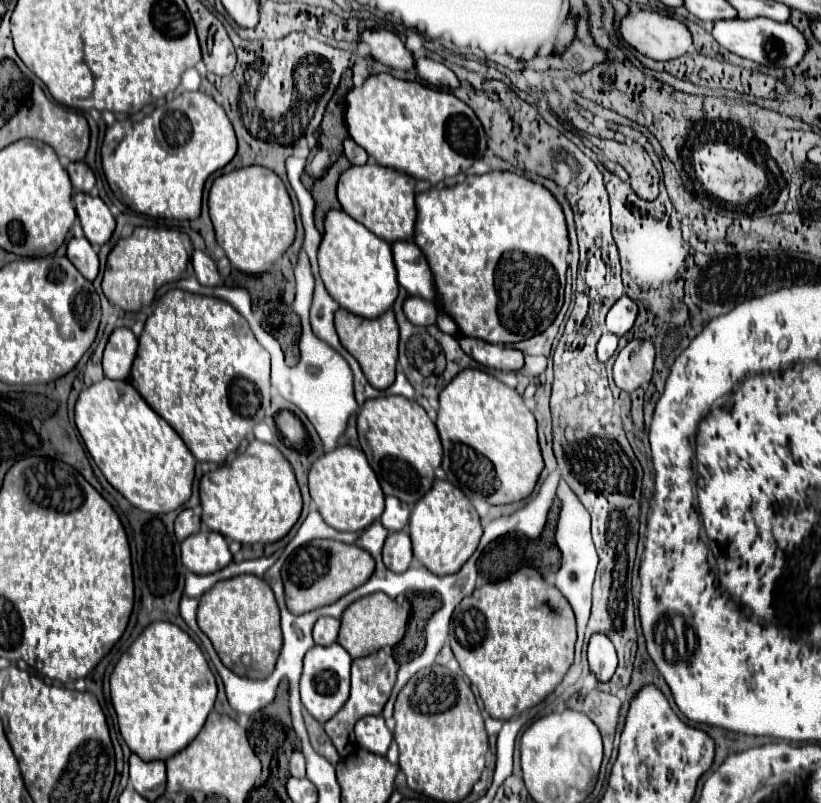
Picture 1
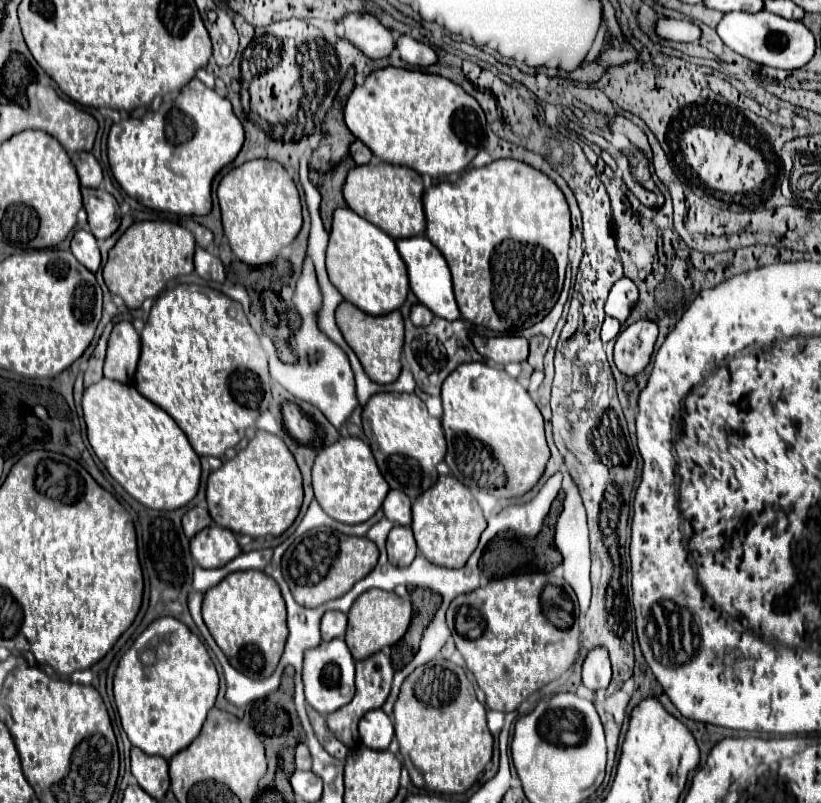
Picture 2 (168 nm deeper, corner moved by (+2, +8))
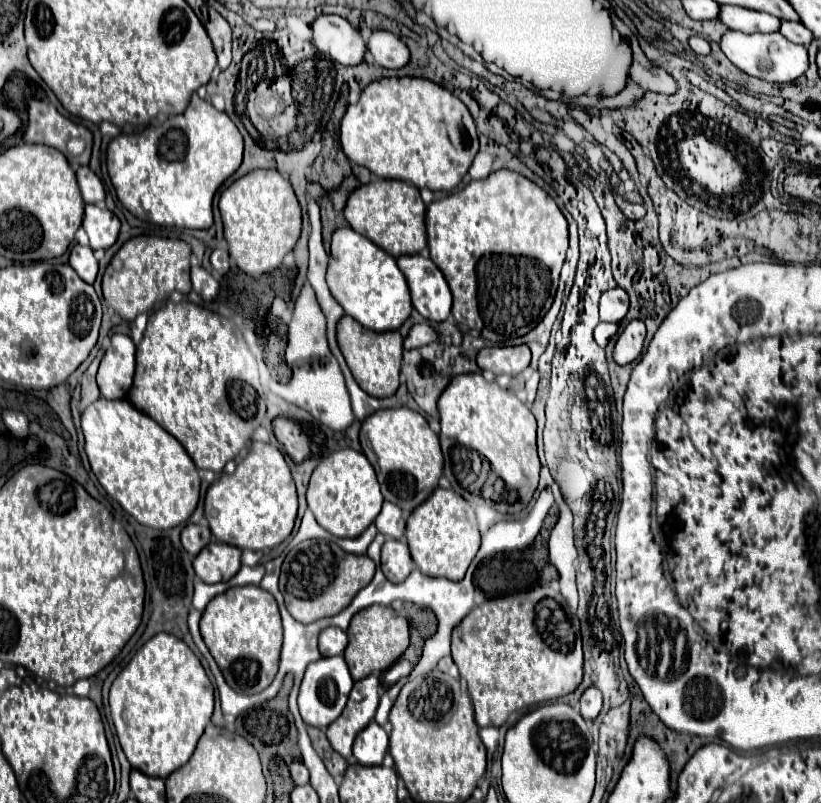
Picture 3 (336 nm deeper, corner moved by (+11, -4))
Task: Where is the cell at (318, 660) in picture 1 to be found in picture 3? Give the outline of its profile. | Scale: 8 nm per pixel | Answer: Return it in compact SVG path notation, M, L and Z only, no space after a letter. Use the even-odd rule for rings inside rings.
M335 655L335 657L321 657L319 661L311 663L305 671L305 677L301 681L301 689L299 689L299 711L301 711L301 717L307 725L313 725L313 727L319 727L319 729L325 729L329 723L333 723L345 703L347 703L347 697L349 697L349 691L351 691L351 685L353 685L353 679L349 675L349 669L343 661L341 655Z

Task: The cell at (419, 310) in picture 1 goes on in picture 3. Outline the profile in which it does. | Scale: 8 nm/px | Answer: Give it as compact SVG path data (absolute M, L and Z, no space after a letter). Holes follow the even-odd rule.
M419 323L419 325L413 325L409 329L409 335L405 337L405 349L415 349L415 347L423 347L431 341L435 341L437 335L435 331L427 325L427 323Z

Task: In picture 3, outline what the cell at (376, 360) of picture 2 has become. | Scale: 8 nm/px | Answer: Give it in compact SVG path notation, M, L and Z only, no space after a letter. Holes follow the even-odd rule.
M343 315L337 323L337 343L355 381L359 381L359 387L365 393L371 393L373 397L395 395L399 387L399 365L401 365L401 353L403 353L403 337L399 335L399 331L377 333L377 331L365 329L353 317Z

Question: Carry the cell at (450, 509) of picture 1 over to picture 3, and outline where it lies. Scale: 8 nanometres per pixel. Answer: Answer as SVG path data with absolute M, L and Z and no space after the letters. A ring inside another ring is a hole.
M437 487L407 519L407 545L417 569L429 577L461 581L479 549L479 529L473 507L451 489Z

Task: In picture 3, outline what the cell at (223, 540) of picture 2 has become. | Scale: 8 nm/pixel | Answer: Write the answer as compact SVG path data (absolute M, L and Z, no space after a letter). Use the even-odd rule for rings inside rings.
M209 543L193 561L195 575L205 583L231 579L241 567L241 549L225 543Z

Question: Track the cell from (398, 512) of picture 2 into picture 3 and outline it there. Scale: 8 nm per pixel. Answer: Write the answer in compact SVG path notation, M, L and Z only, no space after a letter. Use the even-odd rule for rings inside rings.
M387 501L383 503L383 509L377 515L375 525L377 525L379 533L383 533L387 537L393 537L393 539L401 539L403 533L405 533L405 519L403 519L401 509L397 505L387 503Z

